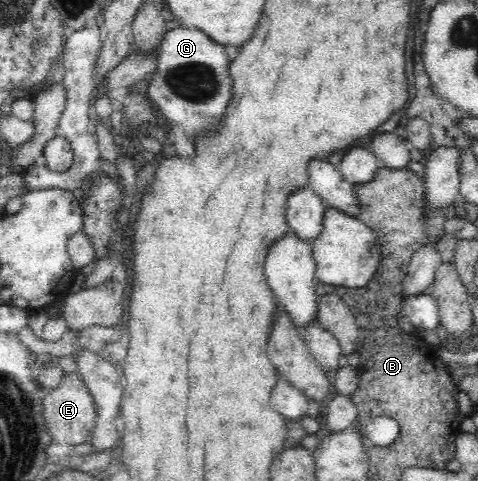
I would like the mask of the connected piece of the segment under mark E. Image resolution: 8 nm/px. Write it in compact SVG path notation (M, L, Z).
M65 373L60 384L41 399L43 419L51 436L51 444L74 447L89 442L97 412L92 395L78 373Z

